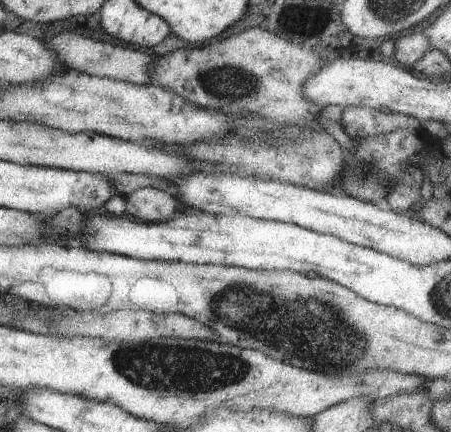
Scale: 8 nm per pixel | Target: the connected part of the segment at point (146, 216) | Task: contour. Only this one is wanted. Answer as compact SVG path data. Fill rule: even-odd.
M154 186L136 189L125 199L129 215L142 222L166 222L177 212L177 199Z

